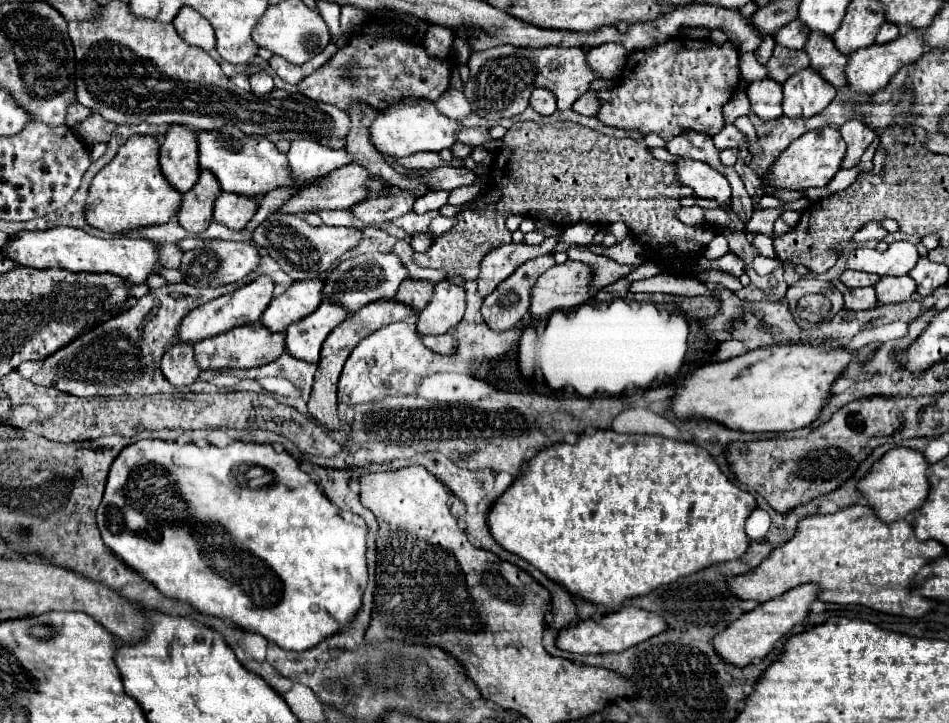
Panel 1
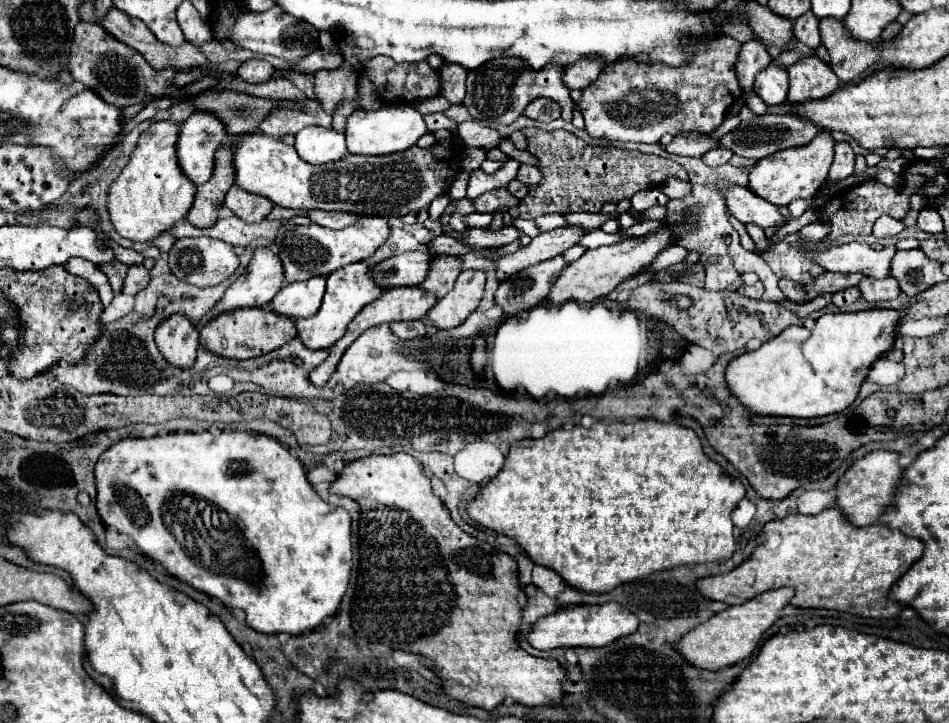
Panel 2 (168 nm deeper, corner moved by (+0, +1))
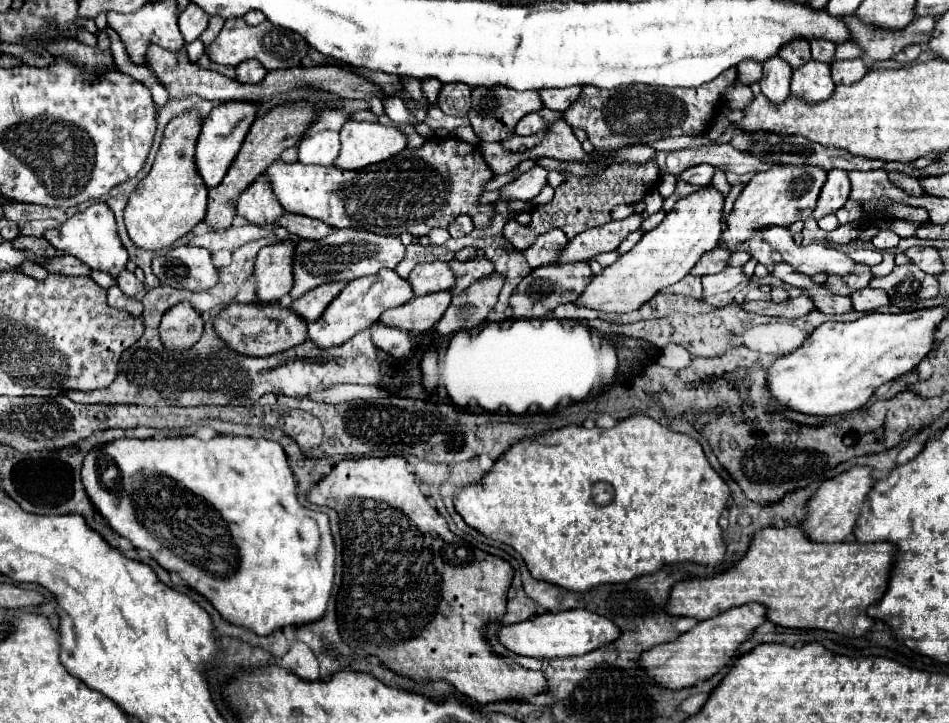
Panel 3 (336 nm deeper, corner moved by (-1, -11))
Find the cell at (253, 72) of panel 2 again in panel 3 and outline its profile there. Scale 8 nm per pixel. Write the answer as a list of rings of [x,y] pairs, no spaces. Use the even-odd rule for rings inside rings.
[[[245,59],[245,63],[239,63],[235,67],[235,73],[237,73],[235,79],[239,83],[259,83],[259,79],[265,77],[267,69],[255,59]]]

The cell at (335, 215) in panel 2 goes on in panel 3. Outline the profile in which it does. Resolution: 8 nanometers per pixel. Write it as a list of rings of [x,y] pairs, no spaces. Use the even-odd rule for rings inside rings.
[[[285,213],[277,219],[279,227],[285,227],[291,235],[297,235],[299,239],[323,239],[331,227],[327,227],[323,221],[301,217],[295,213]]]

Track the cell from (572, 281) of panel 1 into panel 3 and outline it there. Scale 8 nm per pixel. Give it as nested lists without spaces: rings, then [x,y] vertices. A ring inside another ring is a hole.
[[[711,185],[679,199],[665,219],[653,231],[647,231],[629,253],[593,277],[575,305],[603,313],[627,313],[639,309],[661,289],[681,281],[703,253],[715,249],[721,235],[723,203],[723,193]]]

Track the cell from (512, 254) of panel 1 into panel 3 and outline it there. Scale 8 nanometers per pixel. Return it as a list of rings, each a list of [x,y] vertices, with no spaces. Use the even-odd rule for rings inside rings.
[[[633,213],[623,221],[611,221],[603,227],[587,229],[583,231],[583,235],[577,235],[573,241],[567,243],[567,247],[563,249],[563,255],[559,257],[559,263],[589,261],[599,253],[615,251],[629,233],[641,227],[641,223],[643,223],[643,217],[639,213]]]

